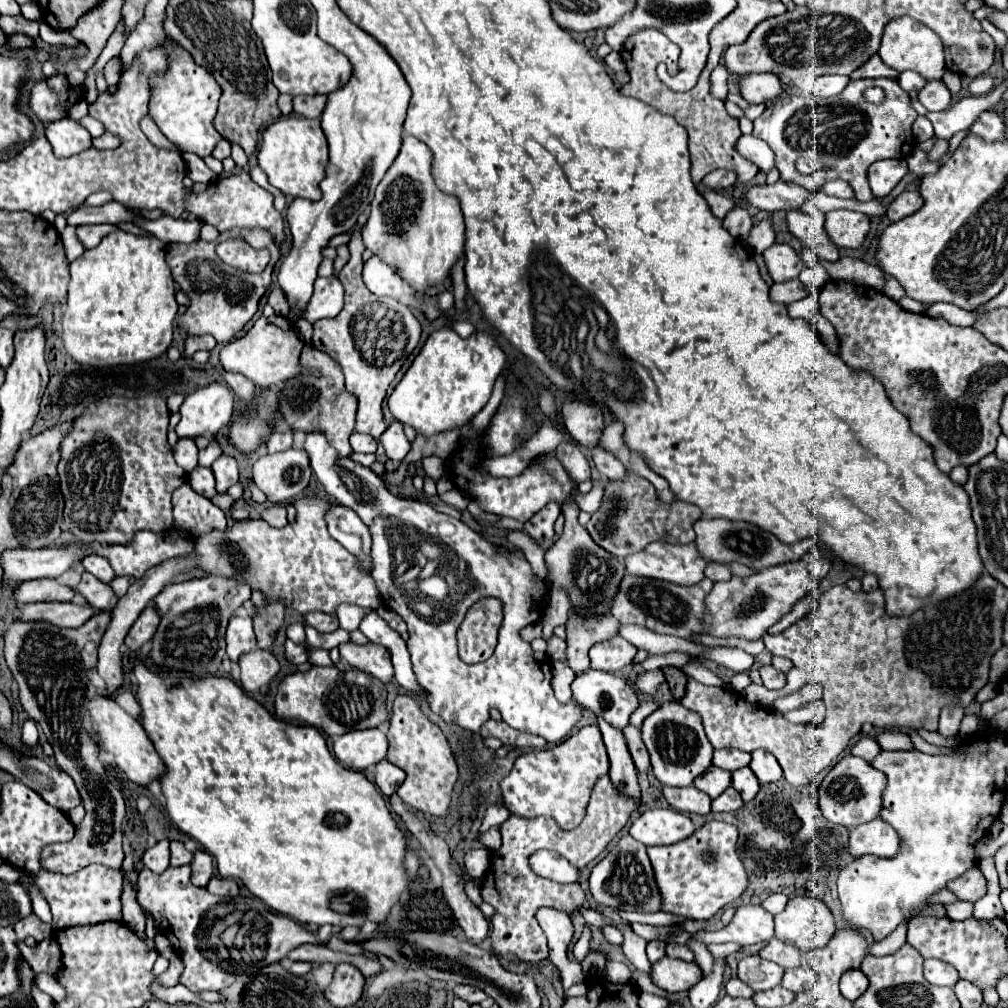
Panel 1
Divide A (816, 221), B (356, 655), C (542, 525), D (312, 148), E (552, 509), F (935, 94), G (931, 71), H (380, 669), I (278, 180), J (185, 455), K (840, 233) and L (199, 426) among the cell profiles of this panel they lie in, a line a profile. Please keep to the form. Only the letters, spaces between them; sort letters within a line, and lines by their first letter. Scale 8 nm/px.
A
B H
C E
D I
F
G
J
K
L

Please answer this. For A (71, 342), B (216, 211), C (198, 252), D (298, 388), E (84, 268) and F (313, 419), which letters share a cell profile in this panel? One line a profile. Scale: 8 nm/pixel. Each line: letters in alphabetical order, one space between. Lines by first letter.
A E
B
C
D F

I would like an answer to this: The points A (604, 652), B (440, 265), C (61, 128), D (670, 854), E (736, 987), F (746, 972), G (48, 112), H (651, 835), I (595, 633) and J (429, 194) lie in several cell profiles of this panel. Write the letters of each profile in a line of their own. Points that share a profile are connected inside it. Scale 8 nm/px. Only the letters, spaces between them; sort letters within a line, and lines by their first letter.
A
B J
C
D
E
F
G
H
I

